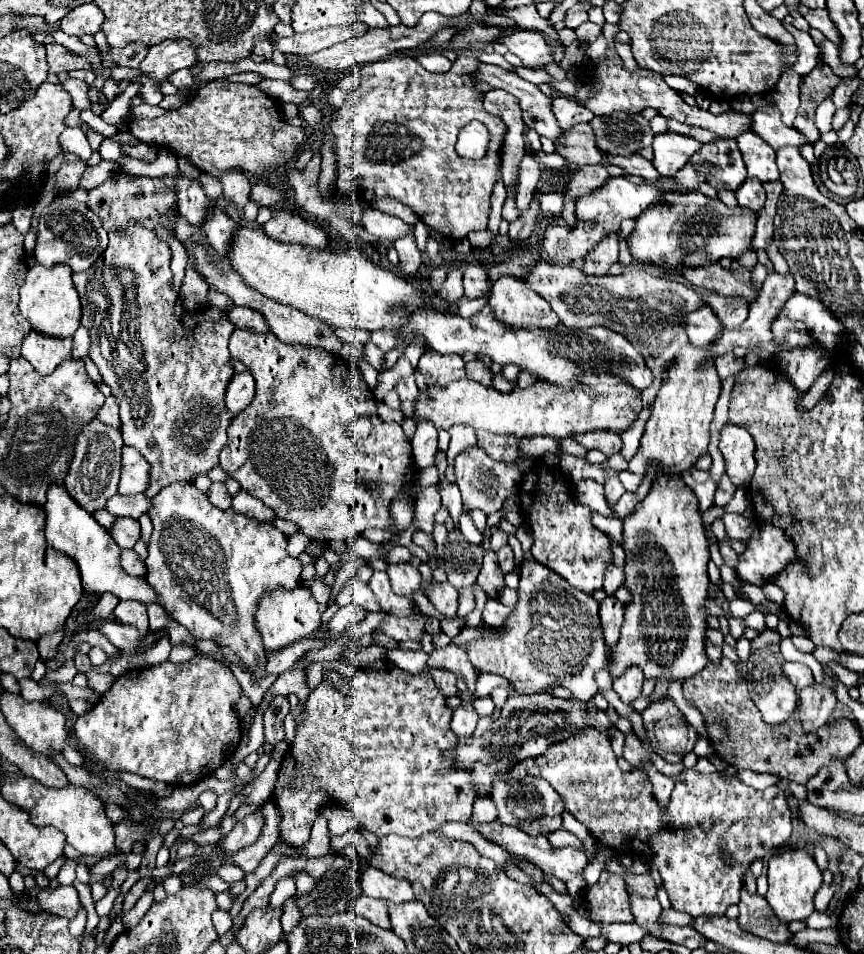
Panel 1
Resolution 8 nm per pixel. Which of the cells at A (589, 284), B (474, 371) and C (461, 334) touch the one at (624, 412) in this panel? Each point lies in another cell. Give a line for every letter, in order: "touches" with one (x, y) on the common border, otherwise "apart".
A: touches (641, 399)
B: touches (478, 382)
C: touches (590, 373)

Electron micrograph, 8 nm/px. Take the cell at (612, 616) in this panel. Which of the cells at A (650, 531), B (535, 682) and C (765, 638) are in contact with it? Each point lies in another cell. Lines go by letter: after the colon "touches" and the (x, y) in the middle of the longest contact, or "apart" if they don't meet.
A: touches (620, 628)
B: touches (601, 626)
C: apart

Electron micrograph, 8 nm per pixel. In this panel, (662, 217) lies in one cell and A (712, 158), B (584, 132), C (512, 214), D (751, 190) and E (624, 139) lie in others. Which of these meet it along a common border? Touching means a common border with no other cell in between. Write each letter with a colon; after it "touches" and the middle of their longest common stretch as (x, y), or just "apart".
A: touches (690, 191)
B: apart
C: apart
D: touches (748, 209)
E: apart

